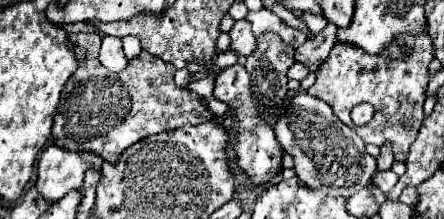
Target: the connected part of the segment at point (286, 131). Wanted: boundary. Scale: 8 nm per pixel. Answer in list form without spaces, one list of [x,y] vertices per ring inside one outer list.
[[[298,91],[290,99],[286,113],[282,113],[274,125],[274,133],[284,151],[294,157],[298,179],[310,189],[324,191],[326,195],[348,199],[358,189],[366,187],[376,171],[376,159],[366,153],[364,141],[356,131],[344,125],[324,101],[306,91]]]

